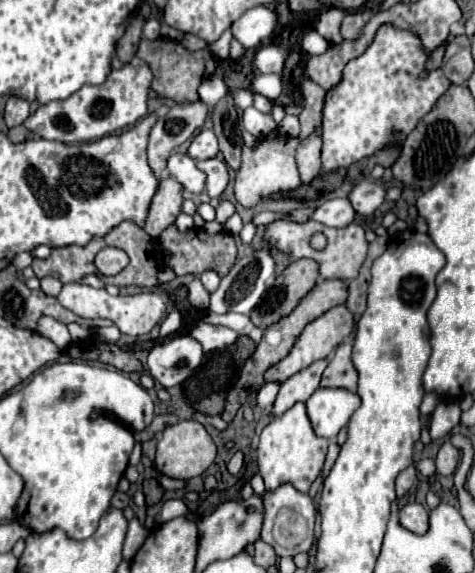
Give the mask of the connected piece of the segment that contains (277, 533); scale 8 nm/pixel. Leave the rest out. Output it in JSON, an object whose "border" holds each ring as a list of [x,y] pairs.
{"border":[[[281,484],[275,490],[265,490],[261,494],[265,502],[265,520],[261,530],[261,540],[271,544],[277,556],[295,556],[297,552],[307,552],[313,544],[313,524],[315,524],[315,504],[313,500],[295,490],[291,484]]]}

